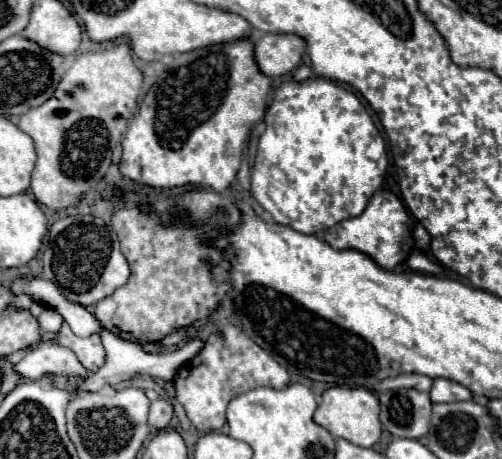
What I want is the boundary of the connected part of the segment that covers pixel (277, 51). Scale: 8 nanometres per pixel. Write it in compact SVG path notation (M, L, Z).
M265 34L255 42L255 60L263 74L285 76L301 64L305 48L307 42L297 34Z

